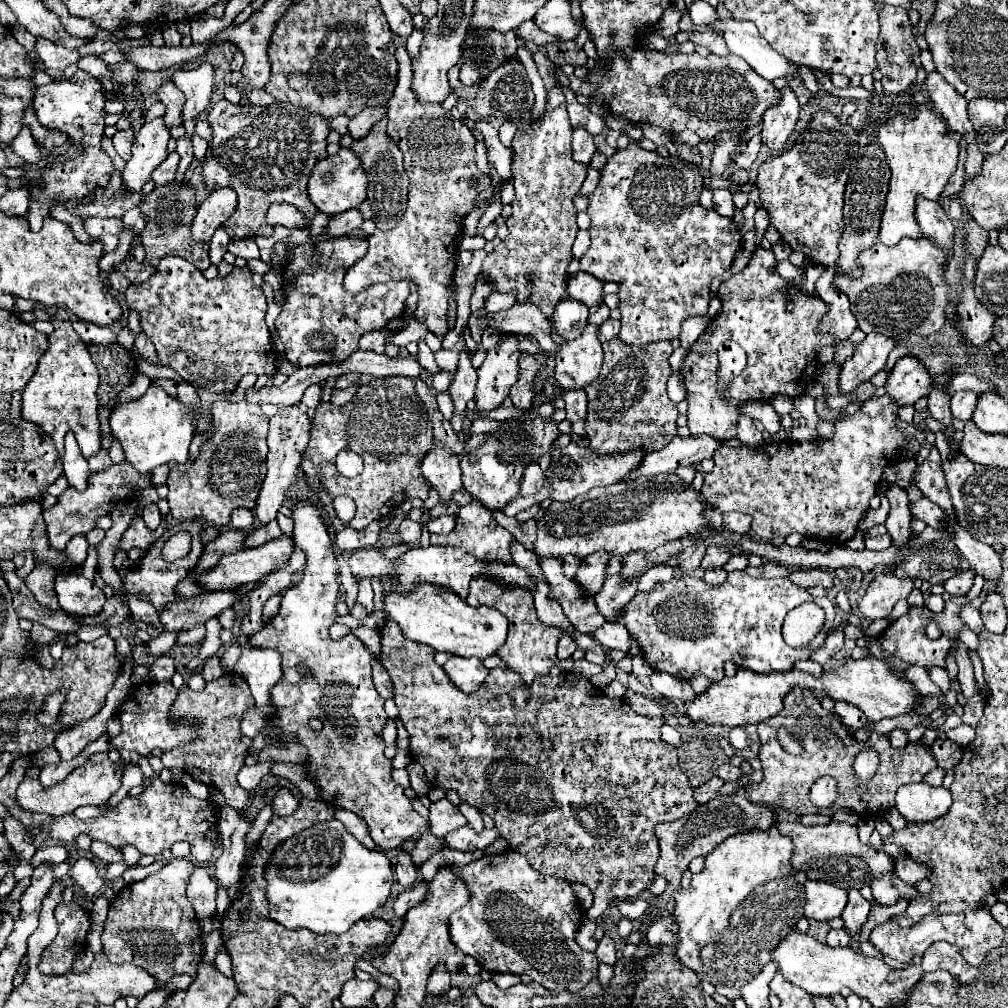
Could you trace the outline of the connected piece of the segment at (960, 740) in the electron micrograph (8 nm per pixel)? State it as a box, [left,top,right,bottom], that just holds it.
[946,724,974,746]

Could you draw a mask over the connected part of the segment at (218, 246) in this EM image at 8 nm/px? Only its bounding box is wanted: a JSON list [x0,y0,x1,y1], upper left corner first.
[210,228,228,264]

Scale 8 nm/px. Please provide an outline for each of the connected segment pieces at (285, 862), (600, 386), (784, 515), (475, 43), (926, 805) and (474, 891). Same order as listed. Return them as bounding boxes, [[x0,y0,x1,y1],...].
[[264,820,394,934],[586,338,678,456],[702,396,924,544],[460,28,516,86],[896,782,952,822],[444,850,598,992]]

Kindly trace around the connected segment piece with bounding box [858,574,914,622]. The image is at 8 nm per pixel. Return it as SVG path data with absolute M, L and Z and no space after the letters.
M876 574L876 578L872 580L858 604L858 612L864 620L870 622L878 618L888 618L894 604L898 600L906 600L912 588L914 582L894 582L894 574Z

